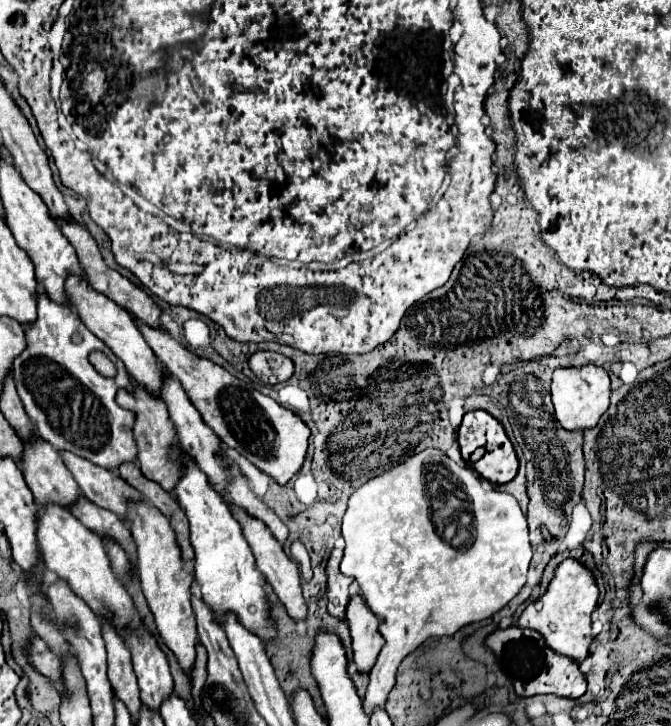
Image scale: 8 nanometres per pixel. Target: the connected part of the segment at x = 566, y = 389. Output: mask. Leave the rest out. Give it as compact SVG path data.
M580 365L580 367L558 367L552 375L552 403L556 409L556 419L568 431L588 429L598 423L602 413L610 405L610 377L598 365Z

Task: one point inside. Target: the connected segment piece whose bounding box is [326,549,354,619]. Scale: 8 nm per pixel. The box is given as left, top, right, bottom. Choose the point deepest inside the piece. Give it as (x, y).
(338, 583)

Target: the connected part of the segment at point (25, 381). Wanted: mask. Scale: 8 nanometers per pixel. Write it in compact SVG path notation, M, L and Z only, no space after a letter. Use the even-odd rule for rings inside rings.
M46 291L36 295L38 317L22 325L26 349L14 359L12 375L18 395L36 431L54 445L54 449L72 451L92 463L112 469L124 461L136 459L136 445L132 439L132 411L116 405L114 395L120 387L132 389L130 375L124 363L106 347L92 331L84 327L72 307L60 305L48 297ZM90 351L102 351L116 363L116 375L104 377L88 361Z

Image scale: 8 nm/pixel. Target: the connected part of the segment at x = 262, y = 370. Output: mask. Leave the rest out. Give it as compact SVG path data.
M256 351L250 355L248 365L252 369L252 373L266 385L276 385L276 383L284 383L292 377L294 373L294 363L274 351Z

